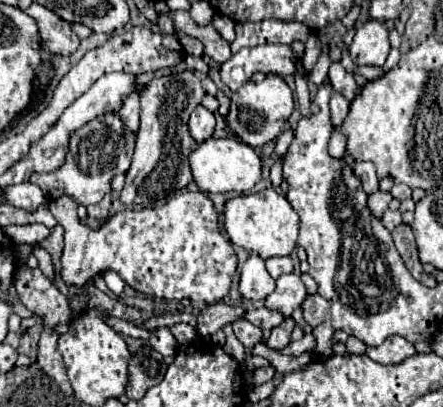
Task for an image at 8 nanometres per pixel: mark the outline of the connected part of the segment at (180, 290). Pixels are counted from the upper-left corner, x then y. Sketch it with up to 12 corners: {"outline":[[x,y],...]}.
{"outline":[[205,193],[83,225],[71,195],[67,287],[117,271],[135,291],[217,303],[237,271]]}

